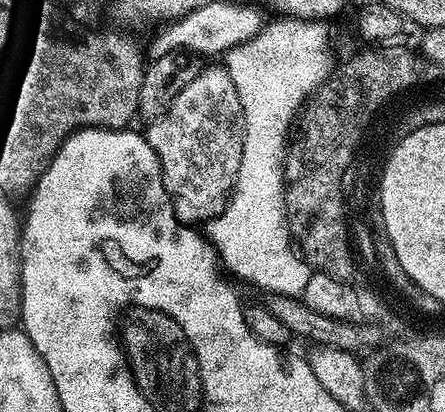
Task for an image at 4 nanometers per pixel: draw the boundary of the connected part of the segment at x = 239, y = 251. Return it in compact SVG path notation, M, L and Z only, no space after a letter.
M319 19L284 20L278 28L261 31L260 44L232 48L226 53L228 73L245 108L244 149L242 166L228 205L222 214L207 221L206 232L218 242L223 263L227 267L229 264L246 283L265 288L272 296L300 298L313 269L298 251L288 225L284 201L285 148L290 140L288 127L292 119L294 124L309 97L328 79L334 59L327 23Z

